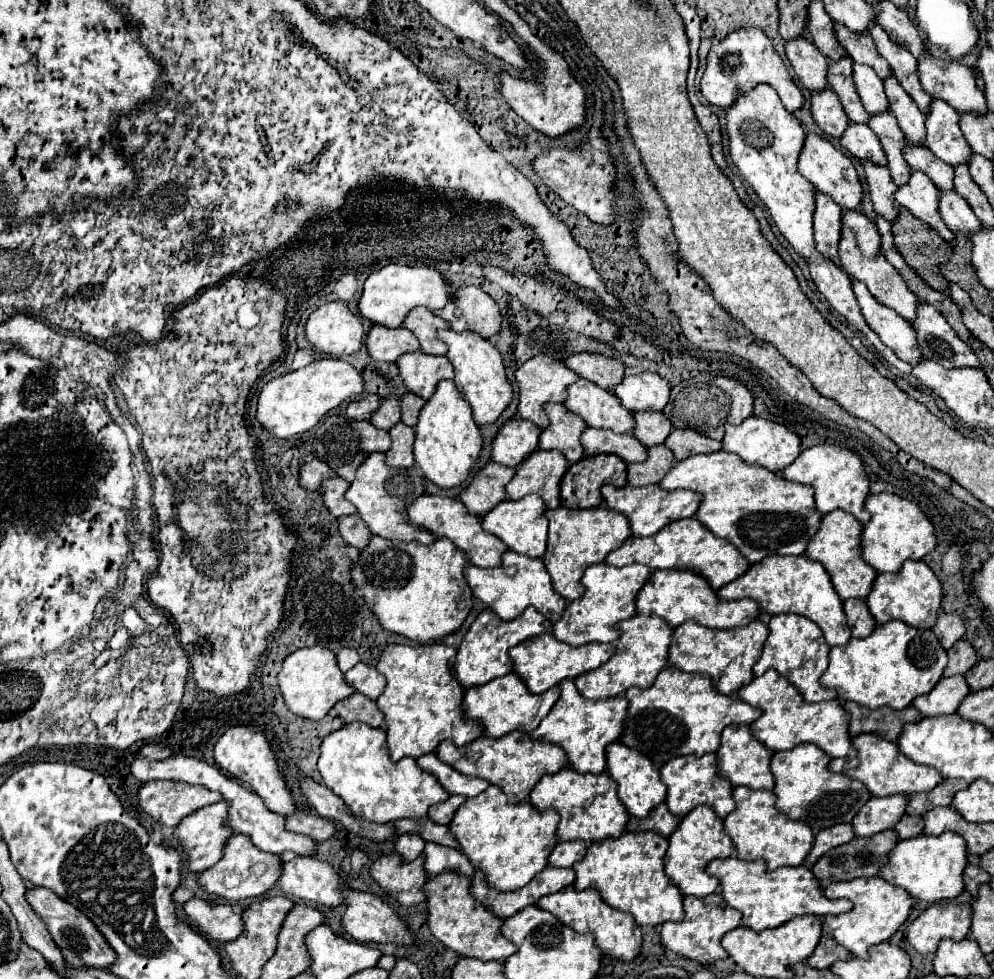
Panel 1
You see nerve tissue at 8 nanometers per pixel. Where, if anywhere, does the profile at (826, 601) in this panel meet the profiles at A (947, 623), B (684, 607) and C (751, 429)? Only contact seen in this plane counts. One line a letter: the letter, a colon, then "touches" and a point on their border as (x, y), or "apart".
A: apart
B: touches (739, 598)
C: apart

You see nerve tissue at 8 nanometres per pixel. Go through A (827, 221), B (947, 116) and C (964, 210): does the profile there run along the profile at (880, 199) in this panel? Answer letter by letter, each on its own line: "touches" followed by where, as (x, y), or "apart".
A: apart
B: apart
C: apart

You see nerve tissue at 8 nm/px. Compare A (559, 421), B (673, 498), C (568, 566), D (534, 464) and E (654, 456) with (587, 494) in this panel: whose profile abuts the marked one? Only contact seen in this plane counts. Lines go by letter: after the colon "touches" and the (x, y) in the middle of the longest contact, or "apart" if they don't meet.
A: touches (577, 461)
B: touches (609, 484)
C: touches (581, 508)
D: touches (560, 485)
E: touches (626, 473)

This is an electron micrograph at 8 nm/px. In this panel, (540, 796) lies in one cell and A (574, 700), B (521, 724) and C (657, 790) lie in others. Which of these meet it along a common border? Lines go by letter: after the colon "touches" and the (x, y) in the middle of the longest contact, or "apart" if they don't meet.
A: touches (586, 772)
B: apart
C: touches (617, 793)

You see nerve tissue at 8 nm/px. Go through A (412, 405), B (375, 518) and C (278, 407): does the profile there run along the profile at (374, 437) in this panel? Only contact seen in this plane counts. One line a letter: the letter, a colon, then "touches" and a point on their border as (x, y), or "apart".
A: apart
B: touches (363, 461)
C: touches (320, 420)

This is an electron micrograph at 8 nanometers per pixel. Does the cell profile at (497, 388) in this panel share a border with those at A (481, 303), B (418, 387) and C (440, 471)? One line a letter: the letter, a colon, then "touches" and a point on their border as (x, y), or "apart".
A: touches (470, 331)
B: touches (452, 366)
C: touches (466, 401)

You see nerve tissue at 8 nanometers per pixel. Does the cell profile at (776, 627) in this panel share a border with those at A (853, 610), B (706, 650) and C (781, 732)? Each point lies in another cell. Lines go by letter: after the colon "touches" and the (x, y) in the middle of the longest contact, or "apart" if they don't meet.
A: apart
B: touches (761, 651)
C: touches (794, 686)

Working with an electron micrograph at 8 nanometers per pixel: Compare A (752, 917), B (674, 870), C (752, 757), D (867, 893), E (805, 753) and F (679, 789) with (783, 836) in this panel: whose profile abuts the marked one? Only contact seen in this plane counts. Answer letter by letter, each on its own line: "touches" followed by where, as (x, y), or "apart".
A: touches (766, 863)
B: touches (729, 837)
C: touches (754, 788)
D: apart
E: touches (788, 816)
F: touches (734, 801)

